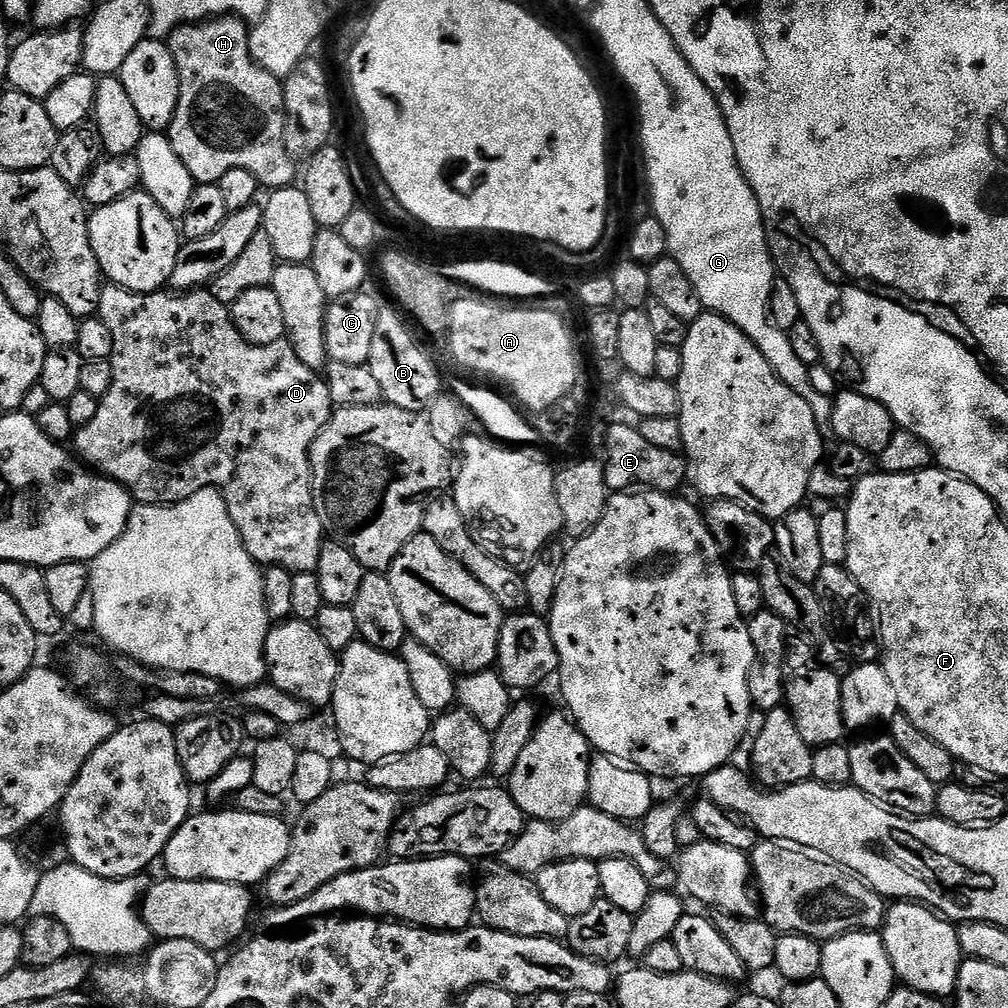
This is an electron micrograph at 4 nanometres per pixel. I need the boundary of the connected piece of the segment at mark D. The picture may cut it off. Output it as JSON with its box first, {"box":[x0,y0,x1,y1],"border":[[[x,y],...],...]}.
{"box":[74,283,334,572],"border":[[[105,283],[100,290],[100,311],[98,319],[110,326],[114,338],[112,347],[112,385],[105,396],[99,397],[98,414],[90,422],[79,425],[74,432],[74,452],[89,469],[99,475],[116,480],[123,486],[133,501],[140,504],[176,504],[186,494],[203,488],[215,488],[224,497],[230,510],[230,518],[242,538],[249,554],[261,566],[279,566],[289,570],[311,572],[316,566],[318,540],[312,536],[303,536],[300,532],[284,533],[284,504],[312,503],[312,443],[314,438],[326,426],[332,416],[334,405],[330,398],[327,379],[317,369],[306,366],[298,354],[294,354],[287,339],[266,346],[246,342],[240,331],[234,326],[229,305],[218,302],[211,290],[193,290],[177,294],[172,290],[158,292],[131,292],[119,284]]]}

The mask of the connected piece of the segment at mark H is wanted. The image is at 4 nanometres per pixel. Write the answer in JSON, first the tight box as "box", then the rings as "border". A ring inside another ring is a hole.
{"box":[166,16,297,190],"border":[[[218,16],[211,20],[185,22],[181,24],[179,28],[174,29],[166,38],[168,49],[174,58],[174,66],[178,70],[178,78],[180,79],[178,106],[176,107],[174,118],[172,119],[172,125],[166,130],[166,135],[172,142],[174,154],[178,154],[178,158],[182,158],[186,170],[190,170],[190,174],[197,184],[217,183],[222,178],[222,174],[226,174],[230,170],[250,170],[250,174],[254,174],[256,181],[268,190],[286,188],[297,183],[297,161],[292,159],[292,156],[284,145],[284,125],[286,123],[286,117],[284,115],[284,85],[281,77],[270,74],[254,62],[254,58],[250,54],[250,46],[248,45],[249,31],[249,25],[237,16]]]}

